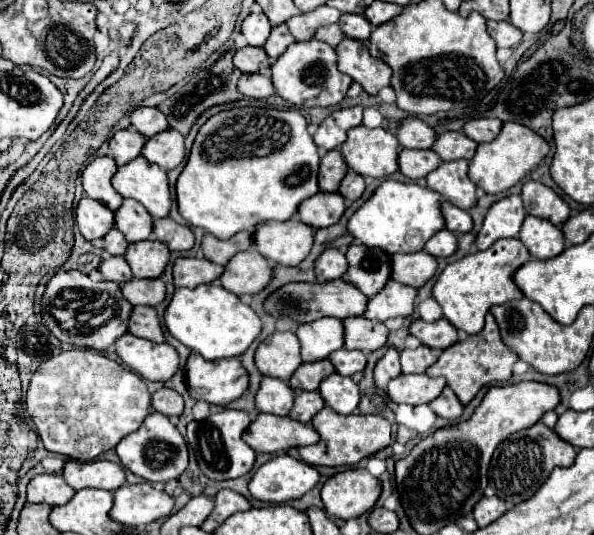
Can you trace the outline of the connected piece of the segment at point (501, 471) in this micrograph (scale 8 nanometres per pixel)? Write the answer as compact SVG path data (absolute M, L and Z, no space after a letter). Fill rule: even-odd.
M537 422L527 430L511 434L497 446L489 466L489 488L493 488L495 496L501 500L509 504L521 504L541 488L553 468L571 466L575 462L575 456L577 450L571 444L561 440L555 430L547 428L543 422Z

